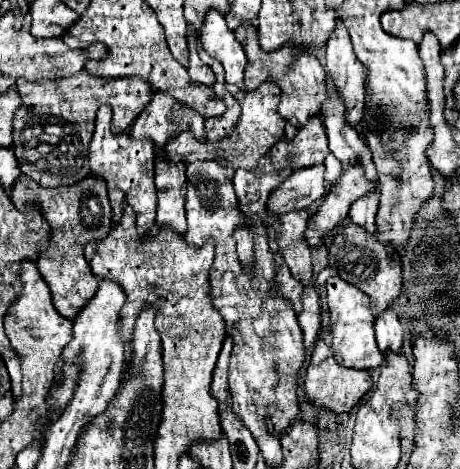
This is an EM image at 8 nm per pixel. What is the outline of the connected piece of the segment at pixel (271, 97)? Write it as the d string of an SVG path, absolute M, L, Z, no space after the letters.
M266 81L262 83L256 91L242 91L234 85L226 85L228 91L234 95L234 99L242 105L242 115L238 125L234 127L234 133L222 141L216 143L200 143L194 139L194 135L188 133L180 133L176 139L172 139L166 145L166 153L170 157L172 163L192 163L198 159L218 159L218 163L222 163L224 167L232 167L232 169L248 169L252 171L258 165L258 159L264 157L272 145L278 143L278 139L284 139L284 127L286 121L278 115L278 103L280 103L280 89L274 81Z

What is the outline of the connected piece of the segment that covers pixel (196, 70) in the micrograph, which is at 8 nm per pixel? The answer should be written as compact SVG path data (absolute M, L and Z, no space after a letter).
M190 25L190 35L188 35L188 49L190 49L190 69L188 69L188 75L194 83L202 83L206 87L214 87L216 79L214 79L214 73L212 69L202 63L202 59L198 57L198 51L196 51L196 35L194 35L194 29Z

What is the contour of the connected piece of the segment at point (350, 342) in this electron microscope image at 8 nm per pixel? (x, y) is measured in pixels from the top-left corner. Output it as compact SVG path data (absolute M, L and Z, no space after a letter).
M330 277L326 283L326 301L330 311L330 331L332 331L332 351L336 363L350 369L376 369L382 365L384 355L374 339L374 315L370 309L370 299L358 287L346 283L340 277Z

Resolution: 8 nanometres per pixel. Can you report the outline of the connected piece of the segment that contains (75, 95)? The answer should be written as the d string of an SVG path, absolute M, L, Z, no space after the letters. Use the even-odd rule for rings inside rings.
M86 71L64 79L42 79L30 83L18 79L22 107L14 117L14 157L20 171L40 187L68 187L90 177L88 143L94 133L96 111L102 103L112 107L112 125L116 133L126 133L130 123L144 111L152 99L152 89L140 77L102 79Z

